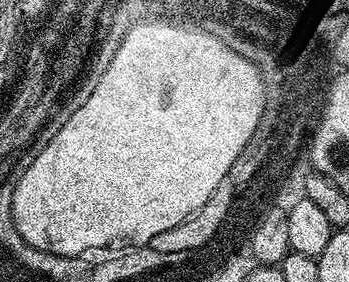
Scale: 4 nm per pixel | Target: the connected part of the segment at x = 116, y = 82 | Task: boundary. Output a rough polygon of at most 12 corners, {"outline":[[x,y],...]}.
{"outline":[[144,24],[17,188],[38,253],[148,245],[263,76]]}

